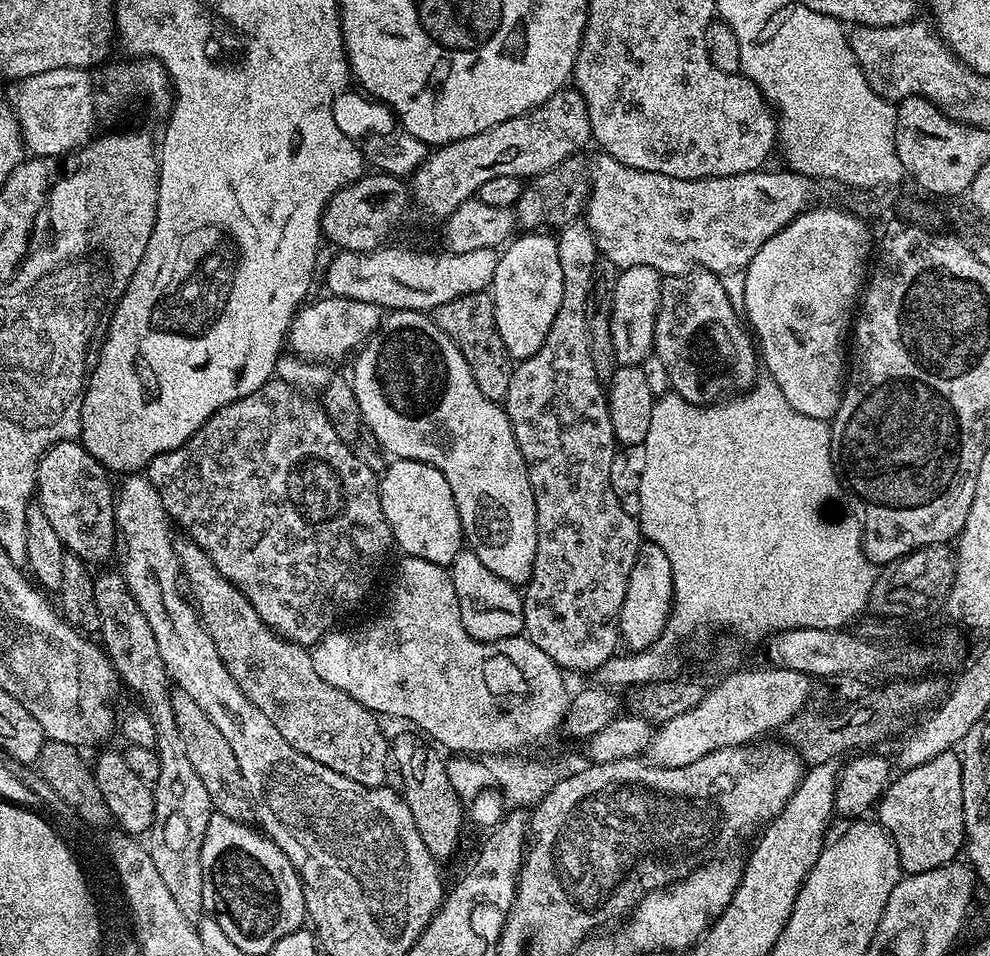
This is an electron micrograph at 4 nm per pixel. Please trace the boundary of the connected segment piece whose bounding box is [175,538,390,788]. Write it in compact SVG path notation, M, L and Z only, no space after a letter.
M191 538L177 539L176 557L180 563L183 583L188 583L187 591L194 601L194 607L200 613L200 621L204 629L214 638L214 646L218 646L218 654L226 666L234 682L250 698L270 722L274 722L274 730L298 750L298 754L306 754L306 758L314 758L314 762L322 762L322 766L330 766L338 774L350 778L350 782L358 782L367 788L379 788L385 783L390 764L390 740L384 737L380 729L381 721L377 713L363 708L354 697L327 684L314 670L312 653L305 645L285 640L283 636L273 632L258 618L254 606L224 575L212 565L210 558L196 545Z

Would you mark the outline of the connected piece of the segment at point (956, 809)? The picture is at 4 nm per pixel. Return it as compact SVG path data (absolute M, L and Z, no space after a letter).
M950 751L922 762L922 766L903 769L889 783L878 805L878 822L894 842L905 873L934 870L961 855L965 847L962 782L963 762Z

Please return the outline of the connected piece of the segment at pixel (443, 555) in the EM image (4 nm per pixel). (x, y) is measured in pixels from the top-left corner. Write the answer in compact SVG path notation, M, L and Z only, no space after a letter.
M396 458L385 467L379 481L382 514L392 531L395 547L400 547L404 556L450 566L466 541L454 494L450 494L450 482L442 478L442 470L426 462Z

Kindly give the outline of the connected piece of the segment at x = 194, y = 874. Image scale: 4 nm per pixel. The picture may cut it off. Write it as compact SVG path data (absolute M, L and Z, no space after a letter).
M112 570L112 572L104 572L95 577L92 582L94 588L94 602L98 608L98 618L100 619L100 631L98 633L99 643L102 645L108 657L112 659L113 666L116 667L119 679L134 692L140 692L140 700L142 703L142 710L149 718L153 720L152 729L156 735L156 753L160 759L160 769L158 770L158 778L152 789L152 797L154 798L154 822L150 829L150 837L152 836L152 844L150 843L150 851L154 858L154 867L158 869L158 875L162 877L162 882L166 882L166 890L170 890L171 896L174 898L174 903L178 905L178 910L182 910L182 914L189 918L196 918L204 912L204 899L202 898L202 842L206 838L206 826L210 826L210 818L214 815L214 809L210 802L210 794L206 794L206 786L202 786L201 780L198 778L198 773L194 770L194 766L190 766L190 758L186 758L186 749L182 742L182 734L178 734L178 726L174 722L174 710L172 709L172 695L170 693L170 681L168 678L168 671L166 666L162 666L162 654L158 654L158 642L154 642L154 632L150 630L150 626L146 622L146 618L142 614L142 610L136 605L136 599L128 593L128 587L124 585L124 577L120 575L119 571Z

